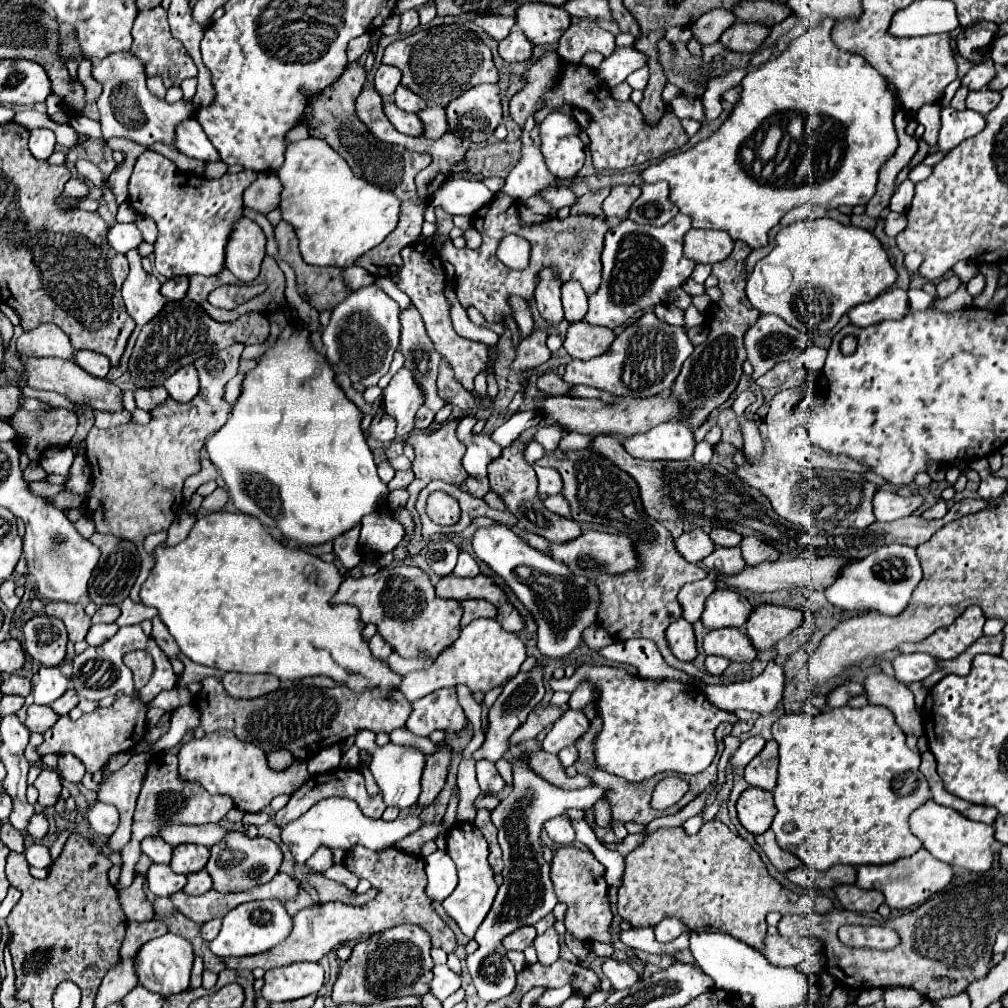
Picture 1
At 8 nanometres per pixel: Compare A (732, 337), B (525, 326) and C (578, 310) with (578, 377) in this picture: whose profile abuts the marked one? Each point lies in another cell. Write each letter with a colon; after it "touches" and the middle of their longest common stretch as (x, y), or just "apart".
A: touches (680, 367)
B: apart
C: apart

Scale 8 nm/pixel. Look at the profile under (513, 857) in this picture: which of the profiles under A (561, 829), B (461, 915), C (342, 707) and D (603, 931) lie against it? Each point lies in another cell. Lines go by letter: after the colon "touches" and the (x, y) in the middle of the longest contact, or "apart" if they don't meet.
A: touches (553, 817)
B: touches (487, 913)
C: apart
D: touches (552, 884)

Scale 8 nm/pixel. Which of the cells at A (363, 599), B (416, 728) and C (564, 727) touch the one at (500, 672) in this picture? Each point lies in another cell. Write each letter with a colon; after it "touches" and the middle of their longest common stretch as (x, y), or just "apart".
A: touches (449, 644)
B: touches (432, 691)
C: apart

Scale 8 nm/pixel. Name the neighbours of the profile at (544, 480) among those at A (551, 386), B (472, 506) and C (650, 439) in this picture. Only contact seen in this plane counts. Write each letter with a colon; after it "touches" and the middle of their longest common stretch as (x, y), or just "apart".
A: apart
B: apart
C: apart

